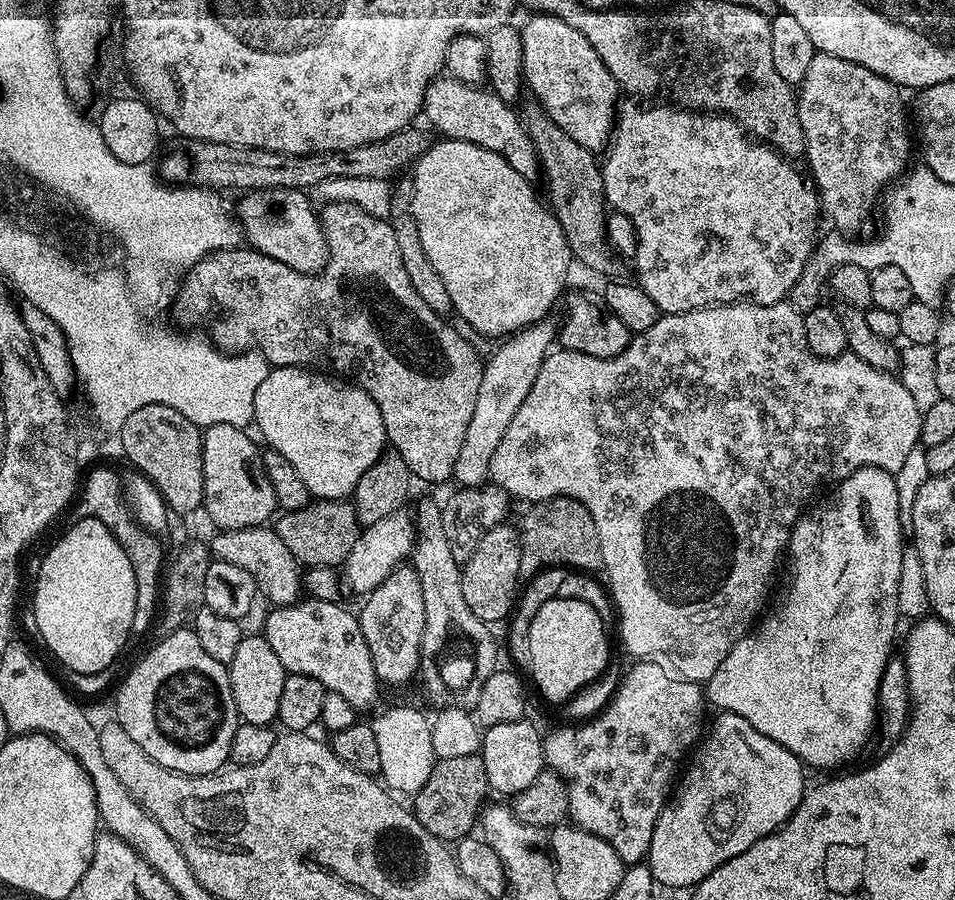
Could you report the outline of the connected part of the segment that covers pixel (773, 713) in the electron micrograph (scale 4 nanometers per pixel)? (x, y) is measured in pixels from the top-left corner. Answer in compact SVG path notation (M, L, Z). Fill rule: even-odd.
M859 468L854 474L850 474L845 480L841 480L839 484L835 485L834 491L836 492L832 496L832 501L829 504L824 504L821 508L813 507L811 510L805 511L797 520L795 526L792 527L792 533L788 539L788 546L786 549L786 564L788 560L788 585L784 588L784 597L776 604L776 609L769 614L765 615L763 619L759 621L749 631L747 636L743 636L733 648L728 651L726 658L722 658L722 666L718 666L718 670L714 670L714 674L706 682L706 700L709 705L712 704L716 707L716 710L720 712L733 712L738 714L742 718L746 718L746 722L750 722L750 726L754 726L754 730L762 730L762 734L766 734L766 738L774 738L774 742L778 742L782 746L786 746L786 750L790 750L790 754L794 754L800 759L801 764L812 768L836 768L832 770L840 770L843 764L848 764L864 747L868 744L868 739L872 736L872 731L875 733L878 728L878 701L880 698L880 683L884 677L884 667L888 665L890 657L893 655L892 643L896 640L896 623L901 623L902 617L898 610L898 574L902 574L902 554L906 547L906 528L900 525L900 488L896 485L897 477L891 472L882 470L881 468Z

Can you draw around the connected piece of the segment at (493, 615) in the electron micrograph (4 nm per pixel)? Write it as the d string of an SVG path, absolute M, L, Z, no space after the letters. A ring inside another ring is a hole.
M508 522L494 526L488 532L481 534L481 541L474 550L469 560L462 564L460 577L462 578L462 594L466 598L466 606L478 614L478 618L489 626L496 626L499 620L507 621L514 612L514 605L518 599L519 563L522 562L522 550L520 549L520 533Z

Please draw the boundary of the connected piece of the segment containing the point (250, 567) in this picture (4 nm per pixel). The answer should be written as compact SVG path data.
M275 527L239 528L238 530L220 530L210 540L210 552L217 560L234 562L254 578L256 591L269 600L269 605L283 606L295 604L302 596L302 565L286 550L282 538L278 538Z

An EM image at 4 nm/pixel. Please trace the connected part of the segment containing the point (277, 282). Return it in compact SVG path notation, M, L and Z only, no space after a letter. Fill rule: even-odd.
M328 202L323 206L325 208L324 212L322 208L322 223L324 234L328 238L330 253L328 267L323 274L311 276L305 272L299 272L266 254L257 252L251 246L223 248L221 252L210 252L203 256L188 271L182 281L180 291L176 294L174 313L176 312L177 318L184 324L200 324L207 316L220 312L220 317L212 324L210 339L217 348L225 353L243 354L249 350L258 350L261 356L267 358L269 365L277 368L327 370L340 378L354 378L358 387L366 390L370 398L374 398L382 414L382 422L386 426L388 444L402 458L402 462L406 462L413 477L417 481L425 480L428 484L440 484L443 480L451 481L458 450L462 450L462 442L466 438L466 426L470 426L470 418L474 418L474 402L478 402L478 386L481 385L485 361L481 353L476 352L474 346L470 346L470 342L466 342L466 338L462 338L462 334L458 334L458 330L445 317L439 316L437 312L430 310L430 306L426 306L426 302L422 302L418 290L414 290L414 286L410 283L410 274L406 274L398 250L398 238L394 238L394 230L387 219L371 216L366 210L359 208L355 202Z

